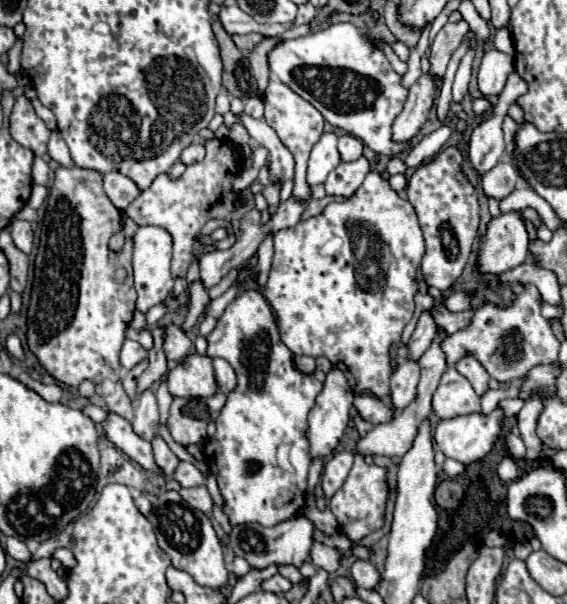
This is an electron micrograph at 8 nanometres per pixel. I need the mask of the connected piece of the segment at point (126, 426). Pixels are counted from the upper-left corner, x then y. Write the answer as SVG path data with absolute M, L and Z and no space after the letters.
M109 413L109 419L103 423L103 429L109 437L109 441L121 449L125 455L129 455L135 463L139 463L143 469L147 471L159 471L155 467L155 461L153 461L153 449L151 449L151 443L141 439L129 421L121 419L119 415L115 413Z

